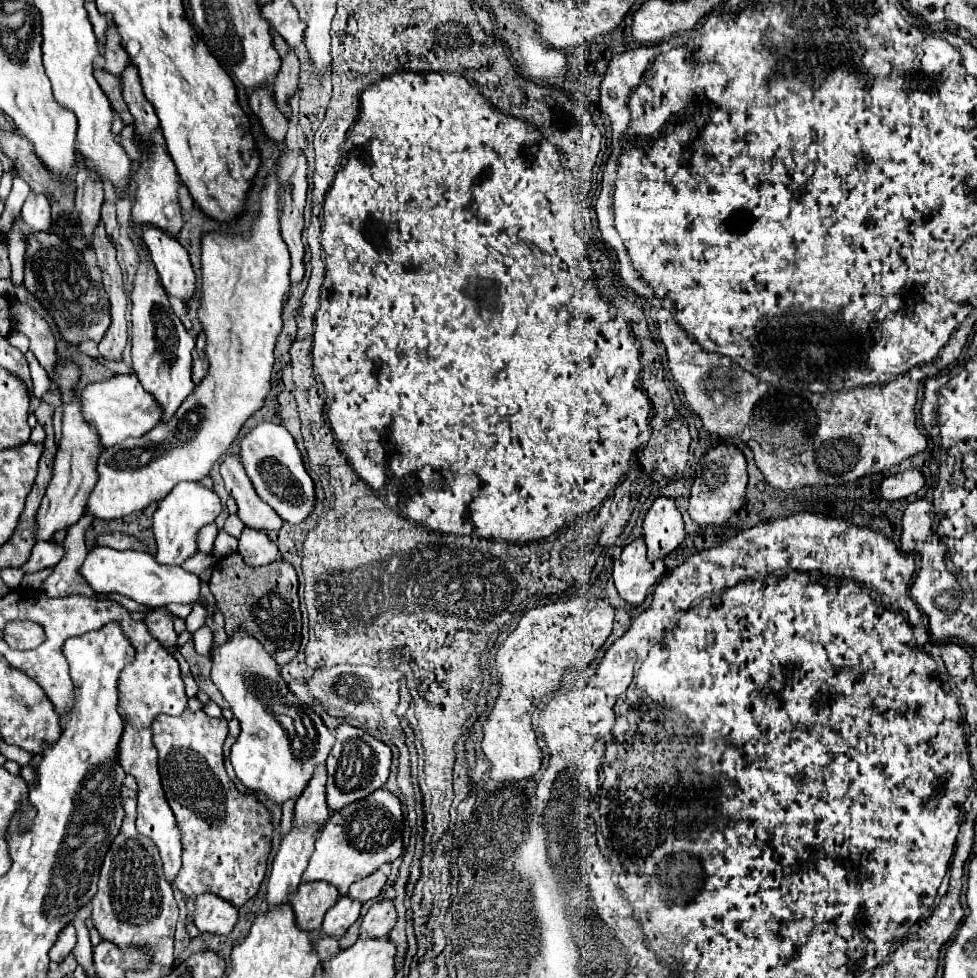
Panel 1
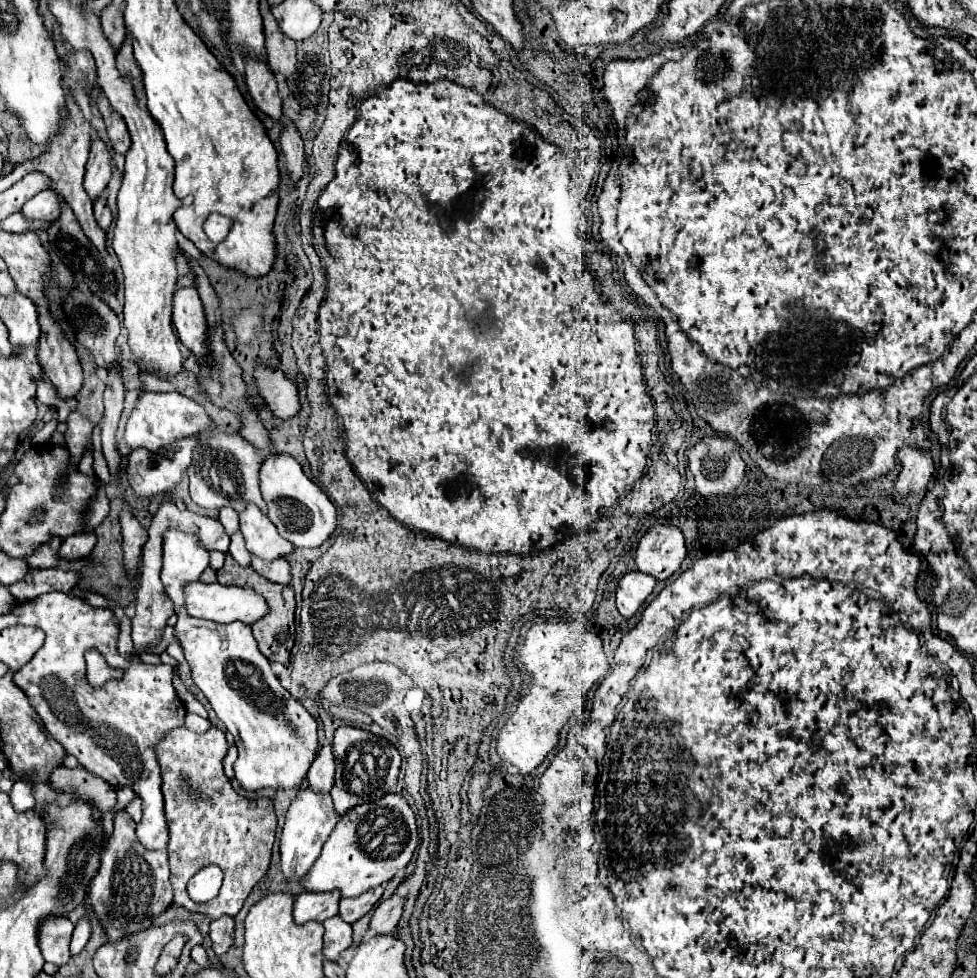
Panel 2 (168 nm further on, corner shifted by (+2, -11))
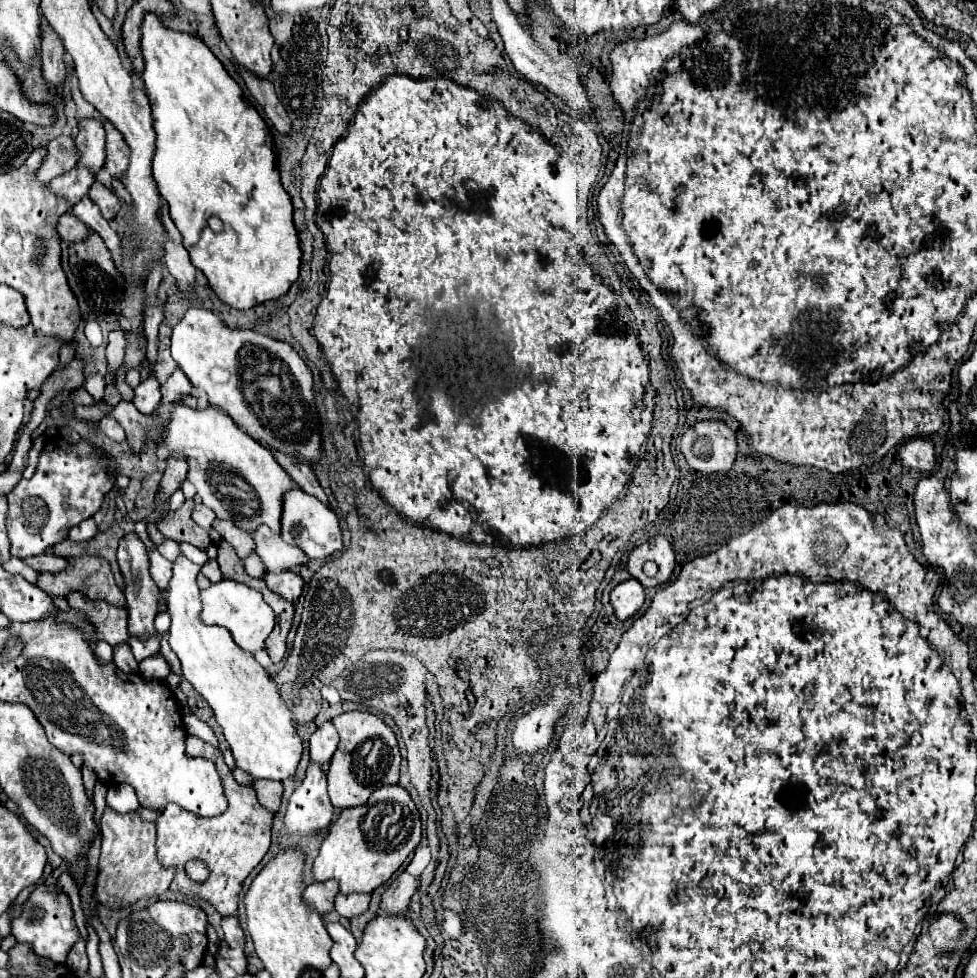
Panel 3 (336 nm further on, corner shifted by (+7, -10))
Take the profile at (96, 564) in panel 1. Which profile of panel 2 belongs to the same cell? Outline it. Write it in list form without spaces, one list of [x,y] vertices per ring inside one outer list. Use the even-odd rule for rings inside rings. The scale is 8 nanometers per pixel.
[[[190,583],[186,587],[186,609],[192,617],[198,619],[208,619],[214,623],[232,623],[232,621],[242,621],[246,625],[254,625],[268,613],[268,603],[262,595],[258,595],[252,589],[238,587],[238,585],[220,585],[220,583]]]

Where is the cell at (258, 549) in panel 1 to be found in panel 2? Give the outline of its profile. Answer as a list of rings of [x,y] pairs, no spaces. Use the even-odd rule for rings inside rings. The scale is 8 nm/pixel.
[[[252,559],[252,567],[266,577],[272,583],[282,583],[282,585],[290,585],[290,565],[286,559],[276,559],[274,563],[266,563],[262,559]]]

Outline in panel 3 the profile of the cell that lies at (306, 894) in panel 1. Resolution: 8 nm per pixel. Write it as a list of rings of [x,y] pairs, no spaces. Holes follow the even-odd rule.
[[[327,880],[327,882],[315,882],[305,888],[303,900],[307,906],[313,906],[319,914],[327,914],[333,910],[333,898],[339,892],[337,880]]]

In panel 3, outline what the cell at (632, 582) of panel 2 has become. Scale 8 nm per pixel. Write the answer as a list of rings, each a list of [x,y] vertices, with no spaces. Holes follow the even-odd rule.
[[[629,578],[611,590],[611,606],[619,620],[627,620],[629,616],[633,616],[643,606],[643,602],[645,588],[635,578]]]

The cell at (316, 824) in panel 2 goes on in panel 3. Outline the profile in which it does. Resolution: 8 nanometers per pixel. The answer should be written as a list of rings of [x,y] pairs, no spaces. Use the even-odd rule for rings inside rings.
[[[309,764],[307,776],[301,786],[293,792],[287,804],[283,818],[287,834],[311,836],[313,828],[329,828],[335,808],[329,802],[327,794],[327,776],[321,772],[321,766]]]

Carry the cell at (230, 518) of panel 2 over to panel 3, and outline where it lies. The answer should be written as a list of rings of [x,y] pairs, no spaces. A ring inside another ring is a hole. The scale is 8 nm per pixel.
[[[215,520],[213,528],[223,536],[223,540],[227,540],[235,548],[235,552],[241,558],[247,556],[249,552],[253,552],[253,542],[231,520]]]

